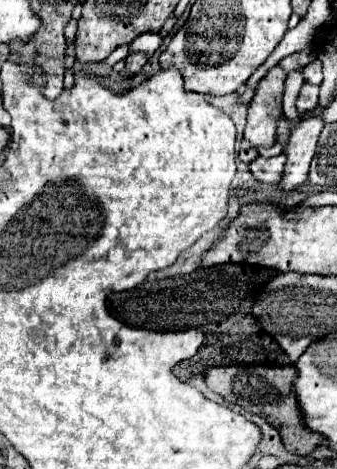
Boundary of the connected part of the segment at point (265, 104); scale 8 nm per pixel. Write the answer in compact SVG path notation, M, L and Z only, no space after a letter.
M273 67L257 85L255 97L249 103L245 127L245 139L251 147L271 147L277 139L275 127L281 115L285 77L287 75L281 67Z

